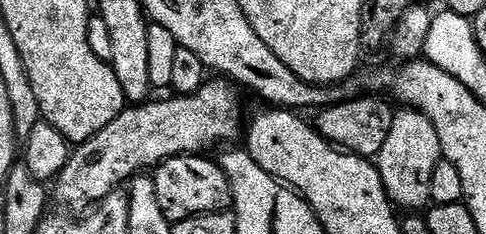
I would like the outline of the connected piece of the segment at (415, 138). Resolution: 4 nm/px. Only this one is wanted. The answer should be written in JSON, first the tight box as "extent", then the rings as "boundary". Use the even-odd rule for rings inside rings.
{"extent":[375,108,443,211],"boundary":[[[410,108],[401,112],[394,116],[391,135],[387,135],[387,143],[383,143],[383,151],[377,153],[375,164],[394,206],[401,208],[402,205],[403,208],[409,209],[405,211],[421,211],[421,208],[424,210],[433,199],[432,176],[435,175],[437,164],[443,160],[441,144],[439,135],[431,119],[427,119],[427,115]]]}

